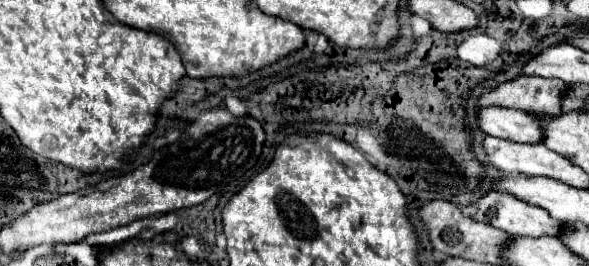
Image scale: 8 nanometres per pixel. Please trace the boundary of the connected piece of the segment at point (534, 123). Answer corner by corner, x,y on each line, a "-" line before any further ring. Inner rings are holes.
486,106
486,108
478,108
476,118
480,130
496,138
504,138
512,142
528,142
528,144
536,144
542,138
538,120
522,110

